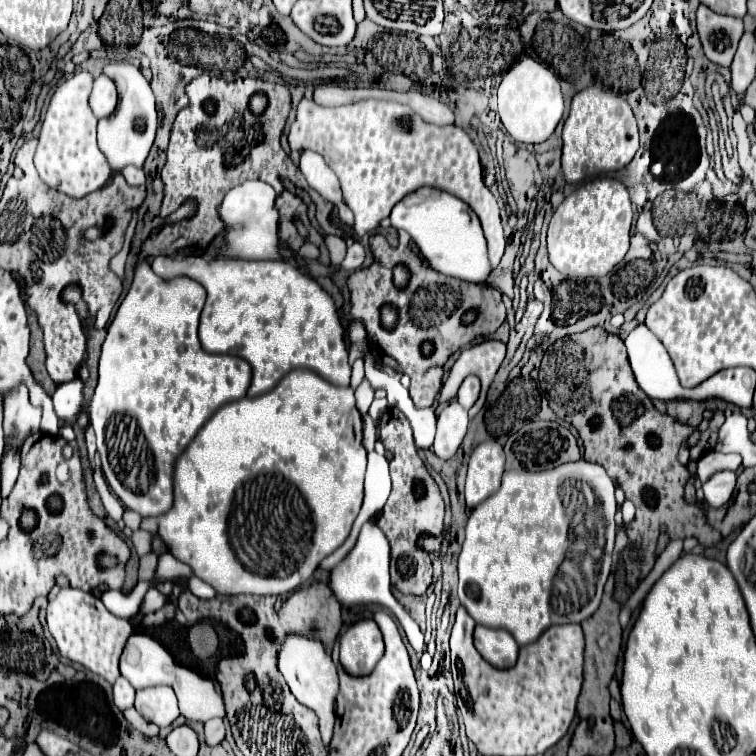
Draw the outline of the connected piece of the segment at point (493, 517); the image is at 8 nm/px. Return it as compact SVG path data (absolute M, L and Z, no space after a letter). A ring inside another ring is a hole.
M586 463L584 467L586 483L590 483L594 487L594 495L602 499L604 517L608 521L602 571L598 575L596 593L590 603L570 615L558 615L550 607L552 581L566 558L570 545L570 517L564 513L562 499L558 495L558 487L566 479L566 467L560 465L548 471L504 471L502 487L472 511L466 525L462 553L458 557L458 599L478 625L506 629L512 633L518 645L530 645L542 635L542 631L546 631L546 627L572 621L580 623L598 609L602 587L612 569L612 549L616 533L614 515L618 511L618 505L614 499L616 487L608 473L594 463ZM600 473L602 477L596 477Z

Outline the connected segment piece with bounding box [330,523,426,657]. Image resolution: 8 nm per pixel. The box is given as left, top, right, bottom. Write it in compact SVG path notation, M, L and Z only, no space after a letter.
M364 523L362 531L360 531L360 537L354 545L354 549L350 551L350 555L346 555L346 559L332 569L332 575L330 575L330 589L332 593L336 595L336 599L344 605L344 607L352 607L352 605L368 605L368 603L378 603L386 609L390 609L390 613L394 613L400 621L400 625L404 627L406 631L406 639L408 643L414 647L416 655L420 657L426 643L424 643L424 635L418 627L418 623L410 617L410 613L400 605L400 601L392 595L390 591L390 573L388 573L388 567L390 567L390 545L388 545L388 539L384 537L384 533L380 531L378 525L374 523Z

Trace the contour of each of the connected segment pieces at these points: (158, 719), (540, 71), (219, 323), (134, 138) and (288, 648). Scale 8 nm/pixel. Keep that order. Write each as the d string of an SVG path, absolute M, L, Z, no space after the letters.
M148 687L136 691L136 711L144 719L158 723L158 727L168 727L180 715L176 695L170 687Z
M524 57L516 63L502 79L498 87L498 113L506 131L520 143L542 143L546 141L564 113L564 101L560 93L560 81L542 63L536 63L530 57Z
M172 253L172 255L160 255L160 257L154 257L152 259L152 269L158 277L162 279L172 279L172 277L190 277L198 283L202 283L206 287L207 298L202 310L202 317L200 317L200 343L204 347L204 351L208 353L228 353L228 355L236 355L236 357L242 357L250 363L252 367L252 385L248 389L248 397L256 397L256 395L262 395L266 391L272 391L276 387L276 383L292 369L298 369L298 367L306 367L314 373L318 373L320 377L324 377L326 381L334 383L334 385L340 385L340 387L348 387L350 385L350 373L352 373L352 367L348 363L348 347L346 347L346 341L344 341L344 327L340 323L340 315L338 315L338 309L334 305L334 299L330 297L328 291L324 291L312 277L308 277L306 273L302 273L300 269L296 269L294 265L286 263L286 261L280 261L280 259L266 259L266 261L248 261L248 259L238 259L238 257L232 257L232 259L212 259L212 261L206 261L204 257L200 255L186 255L186 253Z
M112 61L104 65L104 75L108 75L118 89L118 107L110 117L98 121L98 147L106 155L110 169L114 173L124 169L126 165L142 167L154 143L154 135L158 127L154 93L150 89L150 83L146 81L146 77L140 73L138 67L122 61Z
M288 635L286 643L282 645L282 651L278 655L278 669L284 675L290 691L294 697L304 703L306 707L314 709L314 713L320 719L320 733L322 743L328 747L332 739L332 727L334 727L334 699L338 693L338 673L332 663L332 657L326 653L322 643L306 639L302 635Z

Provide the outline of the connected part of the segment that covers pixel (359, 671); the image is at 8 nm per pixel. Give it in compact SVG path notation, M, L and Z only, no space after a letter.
M372 617L350 625L340 639L340 663L350 675L368 675L384 655L382 631Z

